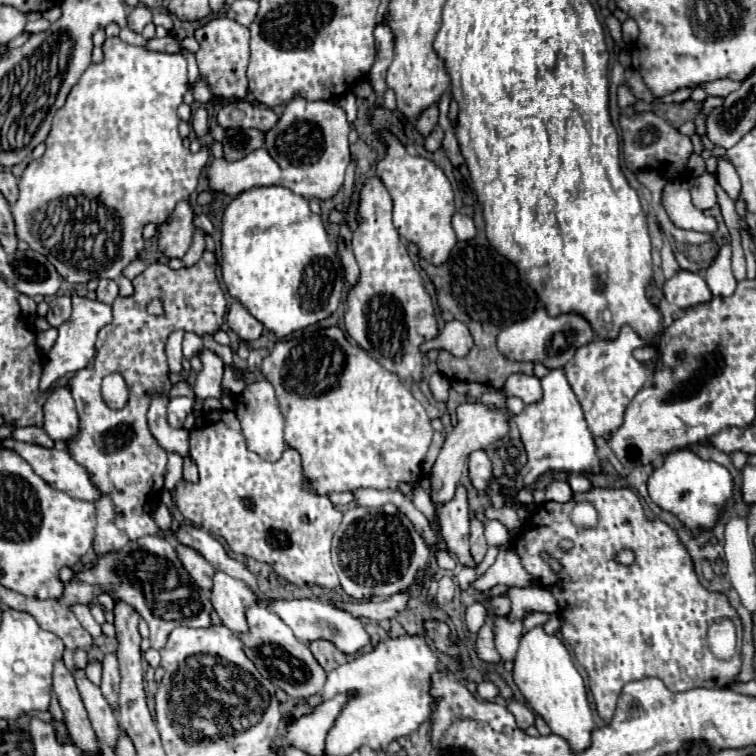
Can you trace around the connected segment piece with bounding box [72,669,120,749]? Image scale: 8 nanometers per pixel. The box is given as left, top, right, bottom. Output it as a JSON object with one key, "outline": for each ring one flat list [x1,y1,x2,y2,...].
{"outline":[[74,669,72,675,74,675,74,681,78,685,78,691,80,691,80,697,84,701,84,707,88,711,88,719,90,719,100,743,104,747,112,749,114,743,116,743,116,737,120,733,120,725,116,723,118,719,114,717,114,711,110,709,108,701,104,699,100,687,94,685,86,677,84,669]]}

